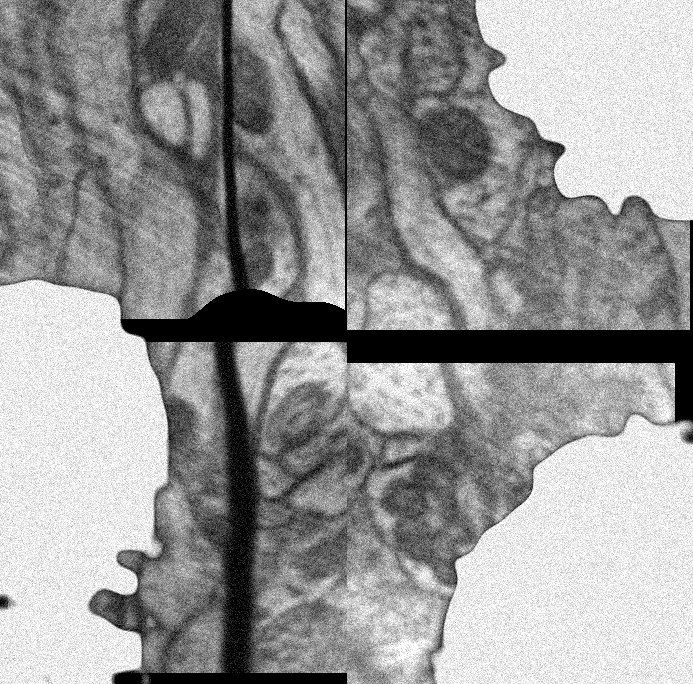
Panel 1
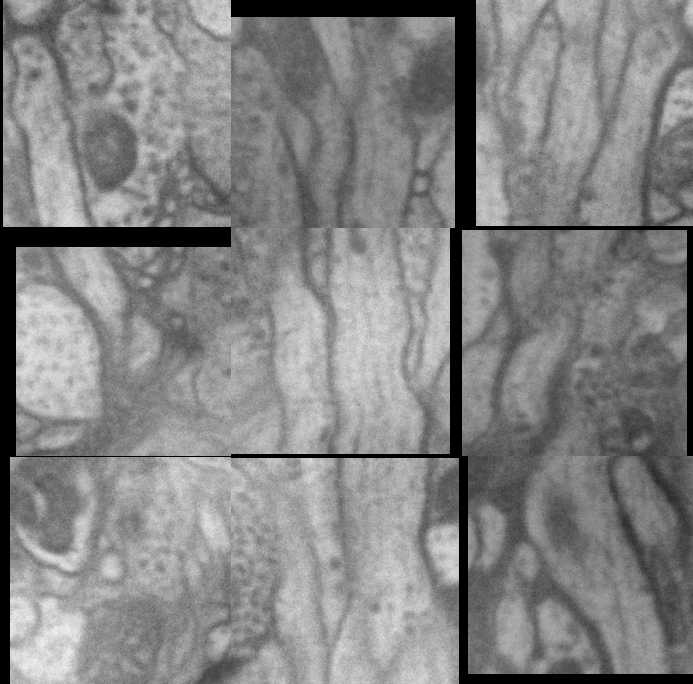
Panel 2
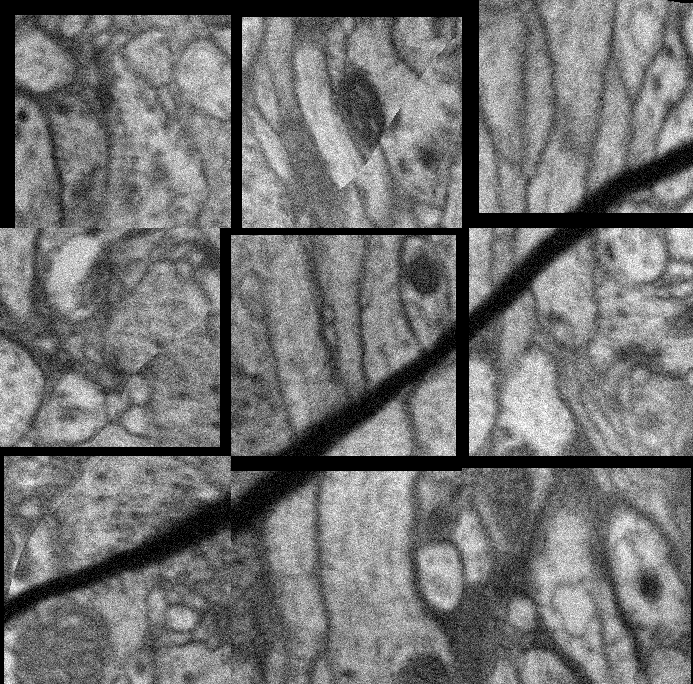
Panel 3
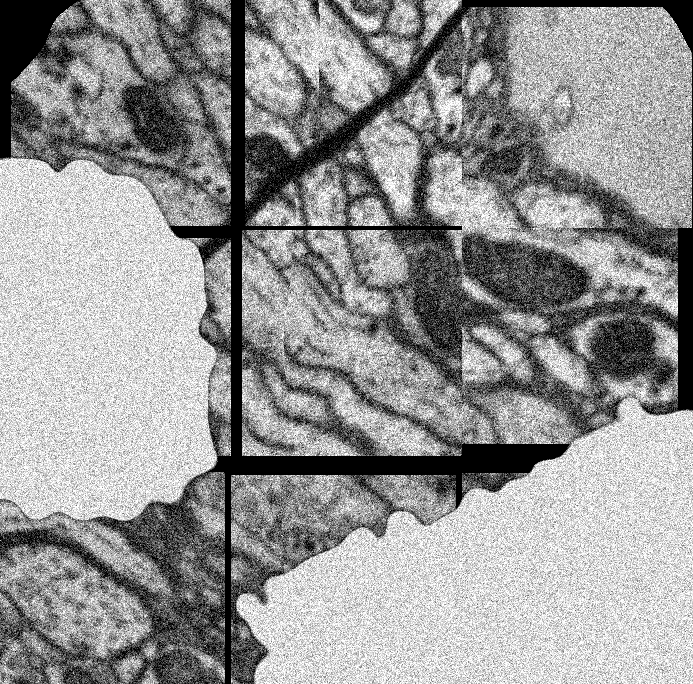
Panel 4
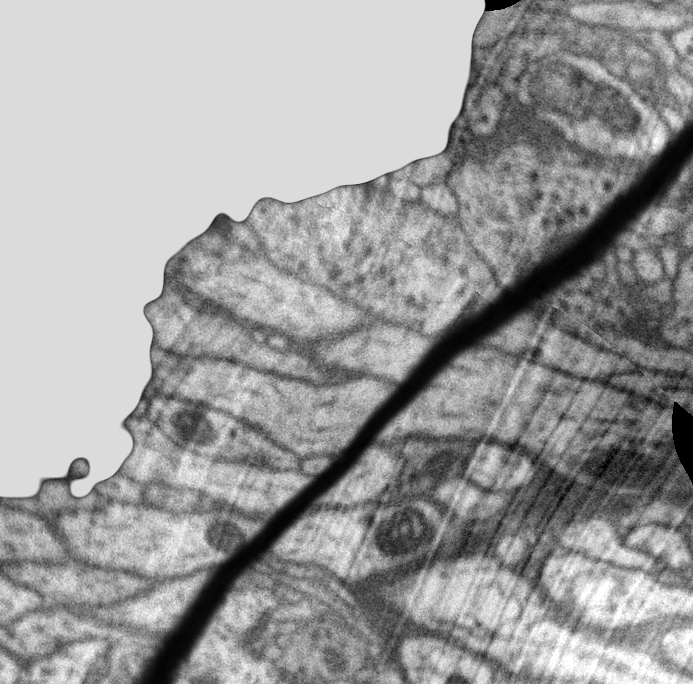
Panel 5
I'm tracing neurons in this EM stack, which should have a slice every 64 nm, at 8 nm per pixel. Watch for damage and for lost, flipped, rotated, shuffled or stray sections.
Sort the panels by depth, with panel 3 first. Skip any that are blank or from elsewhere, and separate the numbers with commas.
3, 5, 2, 1, 4

